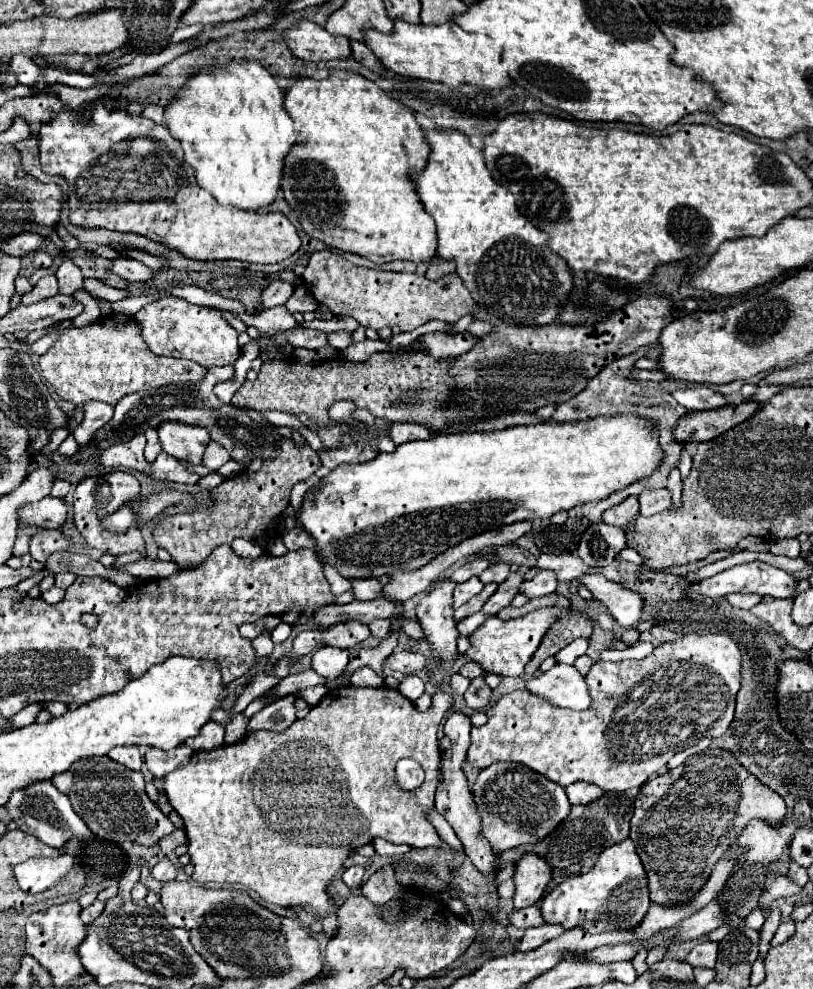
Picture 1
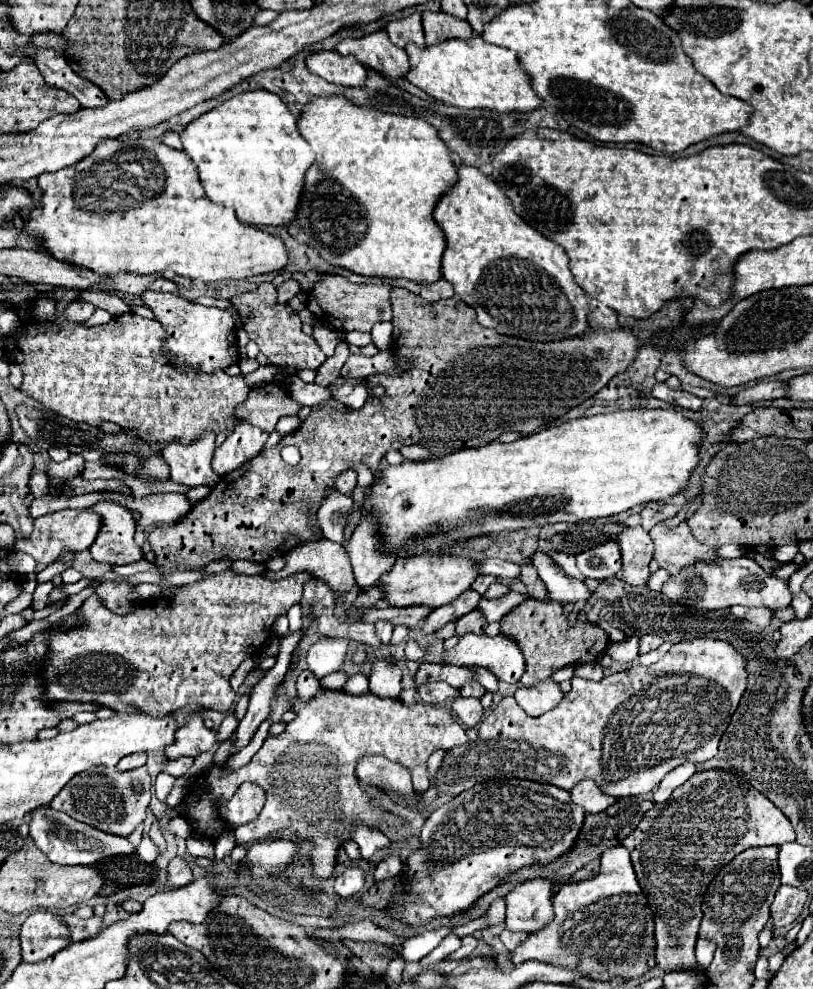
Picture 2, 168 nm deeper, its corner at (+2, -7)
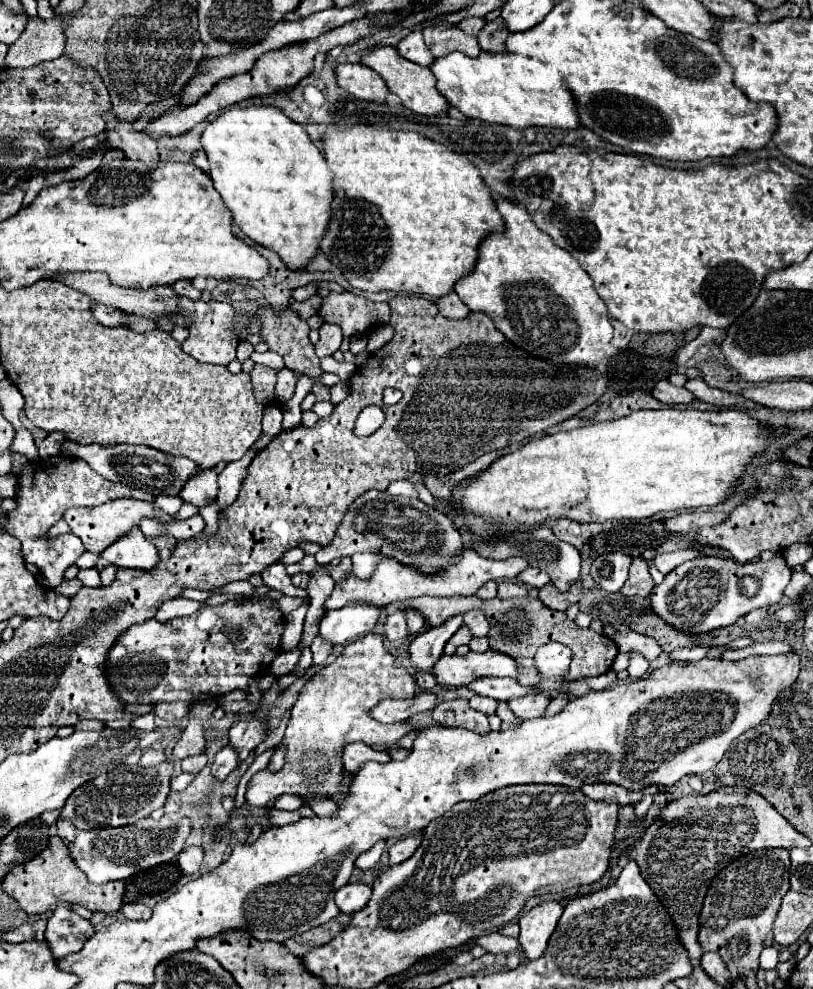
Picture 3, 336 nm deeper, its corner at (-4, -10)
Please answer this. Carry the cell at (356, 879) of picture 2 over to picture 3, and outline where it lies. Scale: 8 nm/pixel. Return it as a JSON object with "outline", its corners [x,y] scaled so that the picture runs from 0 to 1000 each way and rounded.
{"outline":[[[428,892],[426,896],[421,896],[421,898],[413,902],[413,916],[416,916],[418,922],[423,922],[423,924],[440,922],[440,920],[445,920],[445,918],[453,914],[455,902],[458,902],[458,898],[455,898],[453,894]]]}

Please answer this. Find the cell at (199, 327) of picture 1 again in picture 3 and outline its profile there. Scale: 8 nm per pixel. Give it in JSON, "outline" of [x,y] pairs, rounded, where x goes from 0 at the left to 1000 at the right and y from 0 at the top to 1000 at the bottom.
{"outline":[[[221,301],[219,303],[219,311],[224,313],[224,320],[229,324],[236,324],[239,328],[234,330],[234,340],[231,344],[224,348],[224,354],[229,358],[234,358],[236,362],[246,364],[248,368],[273,368],[280,370],[288,362],[290,362],[290,350],[293,350],[293,342],[285,336],[285,328],[288,328],[288,313],[280,305],[251,305],[251,303],[231,303],[231,301]]]}

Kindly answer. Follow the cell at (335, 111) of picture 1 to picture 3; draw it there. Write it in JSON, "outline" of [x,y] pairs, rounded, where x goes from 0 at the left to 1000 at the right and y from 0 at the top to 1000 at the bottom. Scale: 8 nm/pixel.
{"outline":[[[406,127],[399,142],[396,142],[396,150],[399,150],[399,158],[401,164],[406,168],[406,172],[411,174],[411,186],[413,186],[413,200],[411,200],[411,212],[408,212],[408,220],[403,226],[403,233],[399,237],[399,241],[394,243],[394,251],[399,255],[399,259],[421,273],[423,281],[440,293],[448,295],[472,295],[472,293],[485,293],[485,295],[502,295],[502,297],[522,297],[529,301],[544,301],[549,297],[554,297],[558,293],[558,287],[576,279],[583,273],[583,267],[588,263],[588,249],[590,245],[608,237],[608,235],[617,235],[620,233],[620,222],[615,220],[615,214],[610,210],[610,204],[603,196],[603,190],[598,188],[598,184],[593,182],[590,174],[585,174],[585,168],[581,168],[578,162],[571,162],[571,158],[551,152],[549,148],[531,144],[512,133],[487,133],[480,129],[470,129],[470,127],[433,127],[433,129],[416,129],[416,127]]]}

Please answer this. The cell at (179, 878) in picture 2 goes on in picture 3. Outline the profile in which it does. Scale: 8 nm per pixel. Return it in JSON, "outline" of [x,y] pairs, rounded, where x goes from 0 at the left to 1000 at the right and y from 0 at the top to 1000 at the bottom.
{"outline":[[[234,855],[234,857],[226,857],[219,866],[219,872],[221,872],[221,878],[226,884],[241,884],[246,880],[246,874],[248,874],[248,866],[251,866],[251,857],[248,855]]]}

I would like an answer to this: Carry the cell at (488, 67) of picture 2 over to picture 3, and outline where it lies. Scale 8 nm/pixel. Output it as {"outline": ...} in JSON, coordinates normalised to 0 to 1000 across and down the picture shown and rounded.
{"outline":[[[556,53],[539,59],[529,67],[536,77],[539,93],[576,119],[585,119],[603,125],[620,125],[635,131],[649,127],[677,127],[691,131],[708,131],[713,127],[708,101],[691,77],[677,67],[645,59],[637,55],[600,55],[593,53],[588,59]]]}

